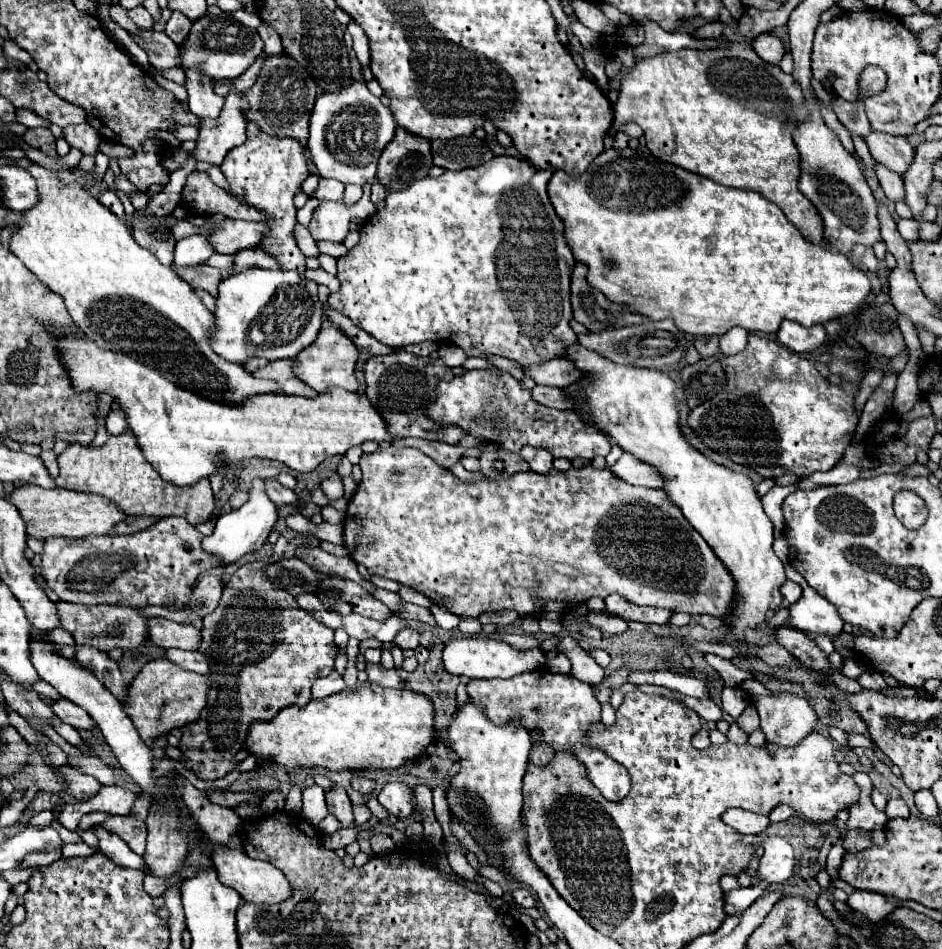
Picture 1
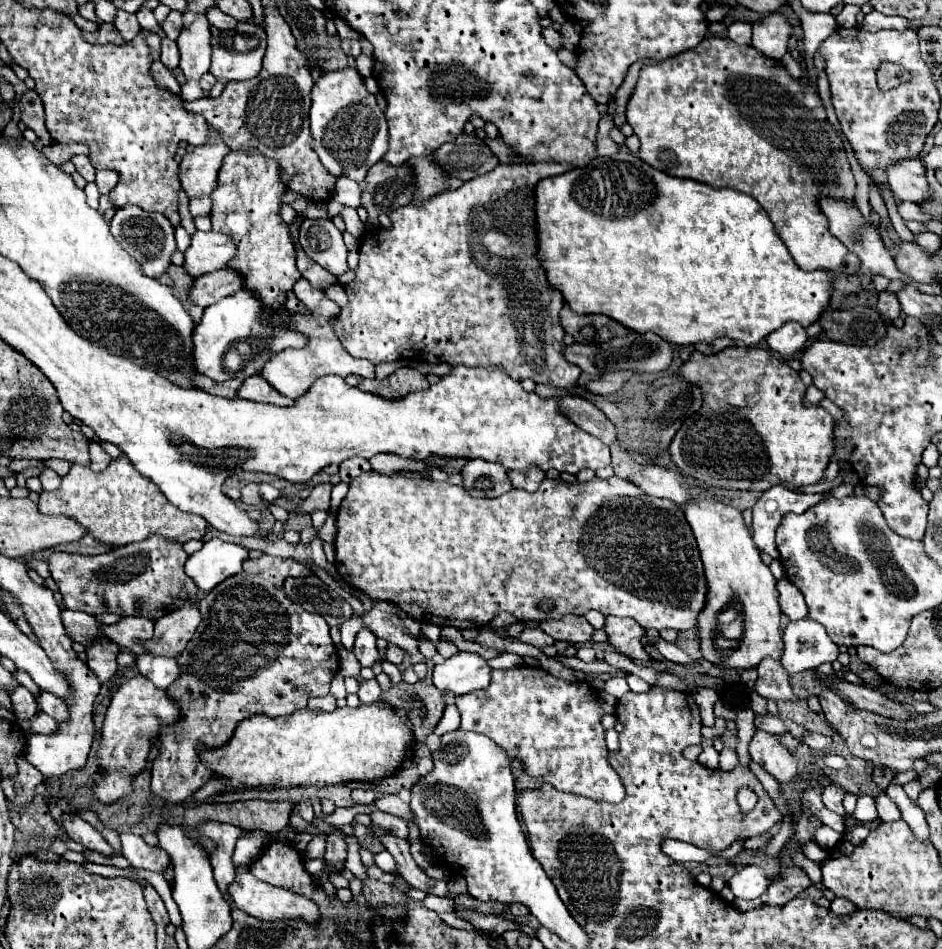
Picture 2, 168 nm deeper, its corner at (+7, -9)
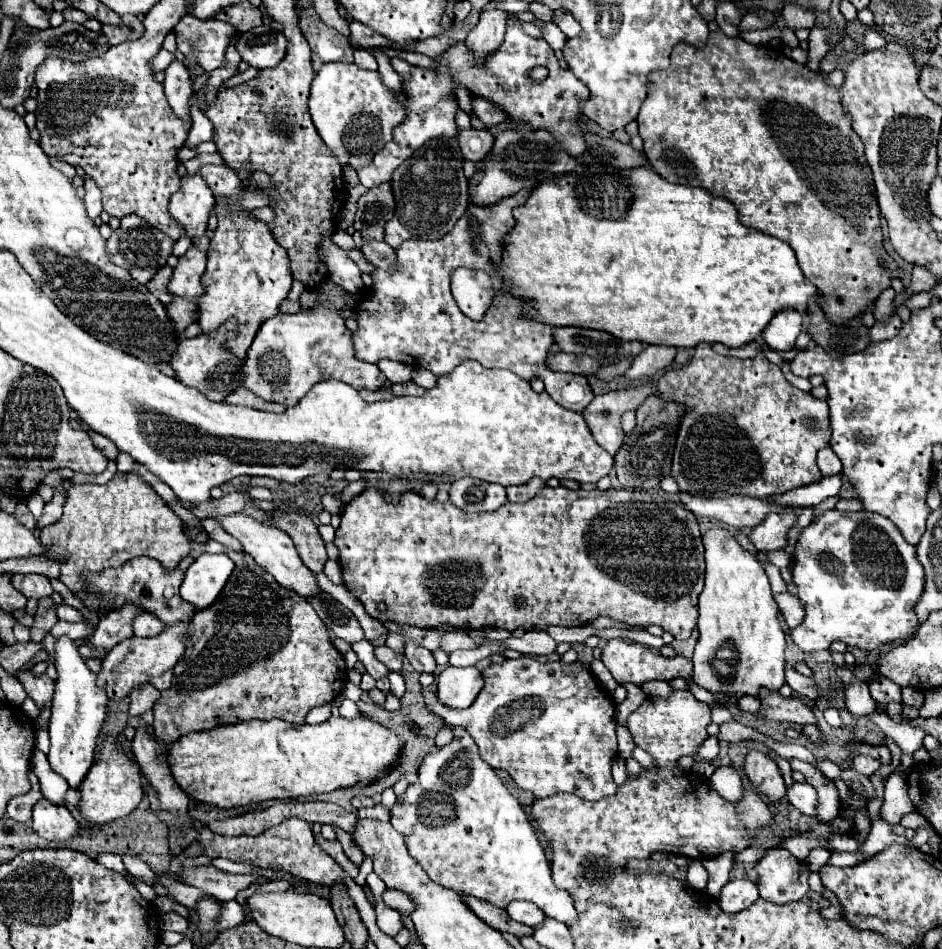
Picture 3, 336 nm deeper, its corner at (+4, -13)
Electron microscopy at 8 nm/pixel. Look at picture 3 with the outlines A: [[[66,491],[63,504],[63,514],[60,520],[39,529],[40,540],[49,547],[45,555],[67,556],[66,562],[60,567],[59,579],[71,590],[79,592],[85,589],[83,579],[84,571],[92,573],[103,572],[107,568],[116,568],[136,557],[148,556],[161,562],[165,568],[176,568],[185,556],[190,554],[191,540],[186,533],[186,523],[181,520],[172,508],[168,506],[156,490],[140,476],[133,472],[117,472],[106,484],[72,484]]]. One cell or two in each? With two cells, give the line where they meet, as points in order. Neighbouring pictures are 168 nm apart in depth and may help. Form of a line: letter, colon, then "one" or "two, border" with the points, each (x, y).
A: one

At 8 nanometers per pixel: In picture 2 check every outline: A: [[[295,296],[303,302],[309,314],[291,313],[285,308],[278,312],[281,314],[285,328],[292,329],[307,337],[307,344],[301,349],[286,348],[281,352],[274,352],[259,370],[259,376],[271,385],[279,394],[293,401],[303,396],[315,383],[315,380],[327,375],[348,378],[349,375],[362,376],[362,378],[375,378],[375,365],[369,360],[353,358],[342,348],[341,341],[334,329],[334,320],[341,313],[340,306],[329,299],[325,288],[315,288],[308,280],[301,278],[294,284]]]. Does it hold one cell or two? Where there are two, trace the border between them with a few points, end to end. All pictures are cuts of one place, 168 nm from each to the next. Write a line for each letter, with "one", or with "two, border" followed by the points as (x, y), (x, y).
A: one

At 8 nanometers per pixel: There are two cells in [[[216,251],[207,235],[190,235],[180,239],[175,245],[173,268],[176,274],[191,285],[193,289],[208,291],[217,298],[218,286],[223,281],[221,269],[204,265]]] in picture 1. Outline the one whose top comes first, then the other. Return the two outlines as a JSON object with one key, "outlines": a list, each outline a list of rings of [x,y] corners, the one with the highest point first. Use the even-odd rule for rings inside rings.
{"outlines":[[[[190,235],[180,239],[175,245],[173,268],[188,268],[204,264],[216,251],[207,235]]],[[[201,264],[188,268],[175,268],[175,271],[193,289],[206,290],[212,297],[217,298],[218,286],[224,278],[221,269]]]]}

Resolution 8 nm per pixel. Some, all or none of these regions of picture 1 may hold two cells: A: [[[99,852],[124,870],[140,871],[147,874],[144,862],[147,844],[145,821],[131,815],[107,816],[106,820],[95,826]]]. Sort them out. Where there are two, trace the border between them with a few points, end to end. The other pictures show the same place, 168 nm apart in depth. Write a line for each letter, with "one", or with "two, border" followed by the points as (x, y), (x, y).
A: two, border (97, 826), (117, 834), (135, 852), (142, 855)

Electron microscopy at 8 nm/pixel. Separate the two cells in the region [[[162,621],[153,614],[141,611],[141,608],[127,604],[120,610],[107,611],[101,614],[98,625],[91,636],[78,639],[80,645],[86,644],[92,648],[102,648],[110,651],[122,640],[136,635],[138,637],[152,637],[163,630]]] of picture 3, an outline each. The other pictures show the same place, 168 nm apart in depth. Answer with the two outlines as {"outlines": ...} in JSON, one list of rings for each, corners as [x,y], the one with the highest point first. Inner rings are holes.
{"outlines":[[[[130,604],[122,606],[120,610],[107,611],[105,614],[101,614],[93,634],[81,638],[81,640],[78,639],[78,642],[80,645],[86,644],[92,648],[110,651],[122,640],[133,636],[132,620],[135,620],[135,616],[140,613],[141,608]]],[[[141,611],[140,615],[136,615],[135,620],[132,620],[133,635],[138,637],[156,636],[163,630],[164,625],[153,614]]]]}

